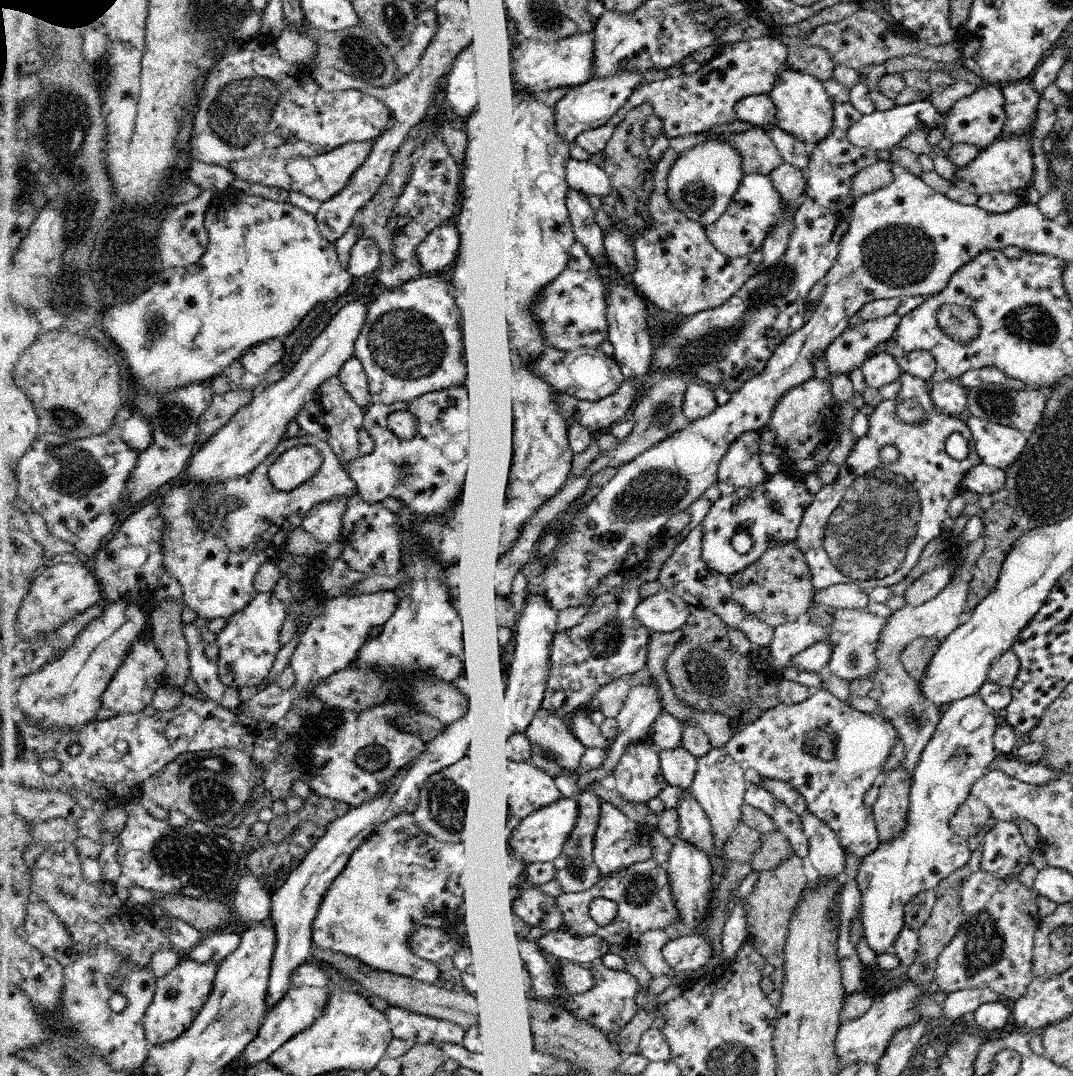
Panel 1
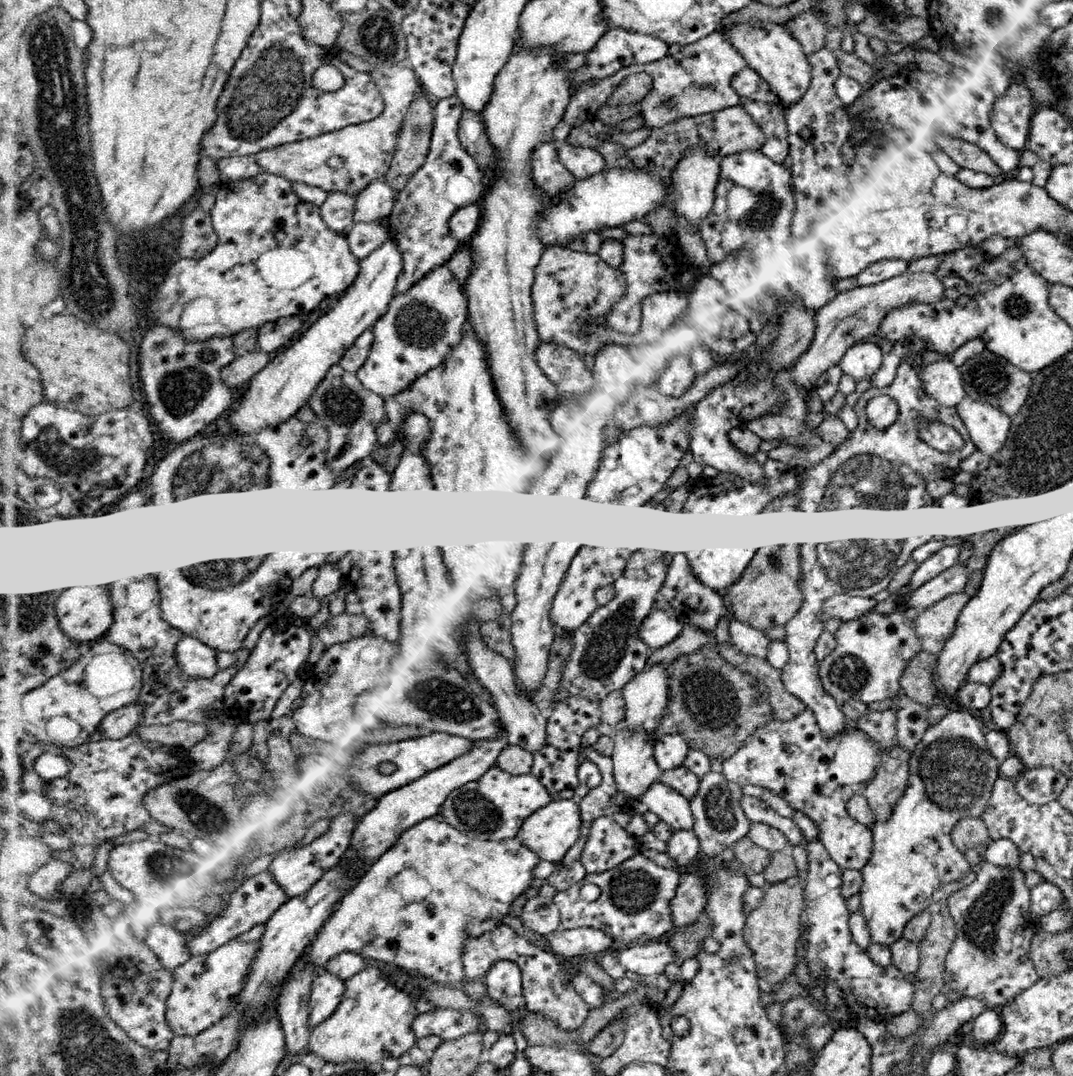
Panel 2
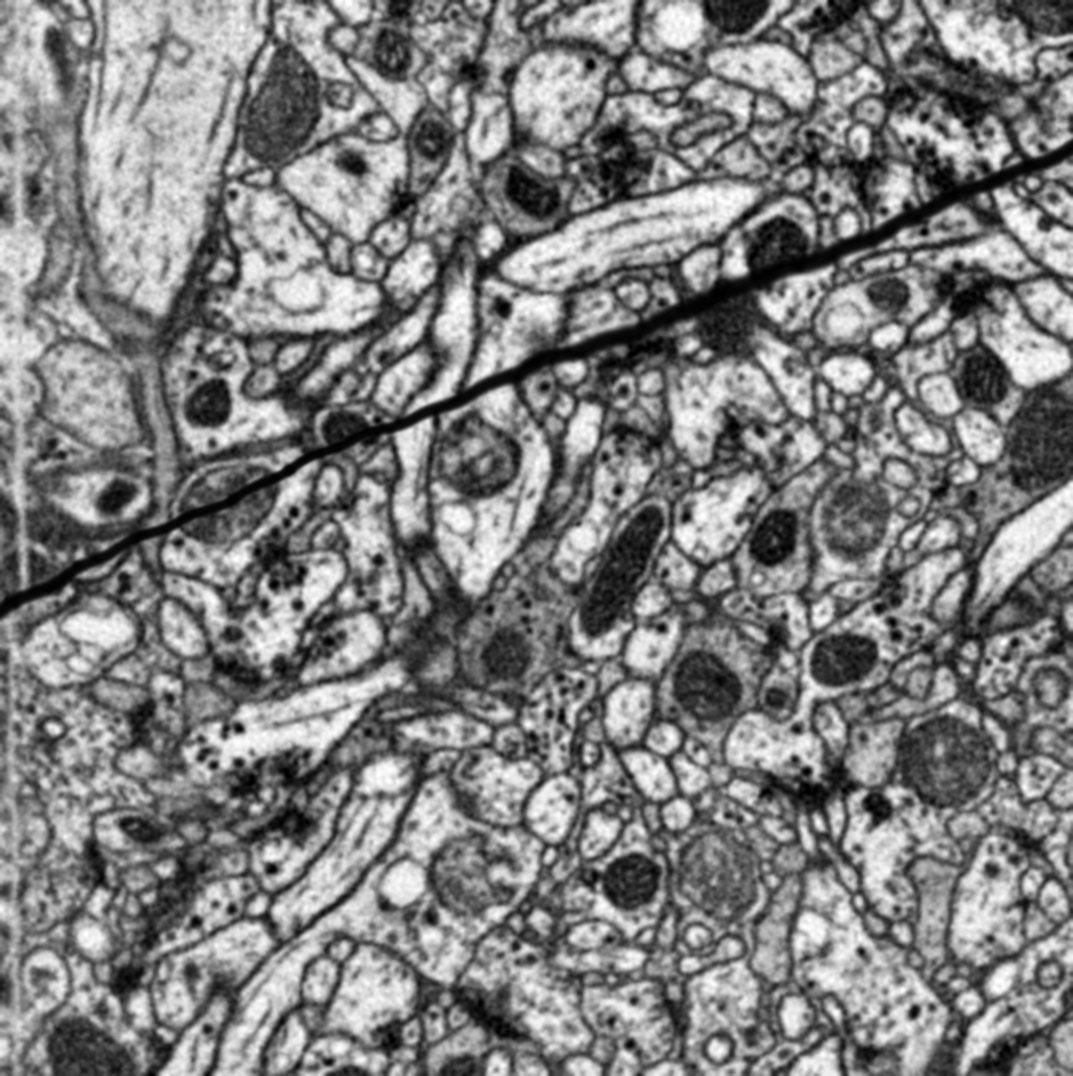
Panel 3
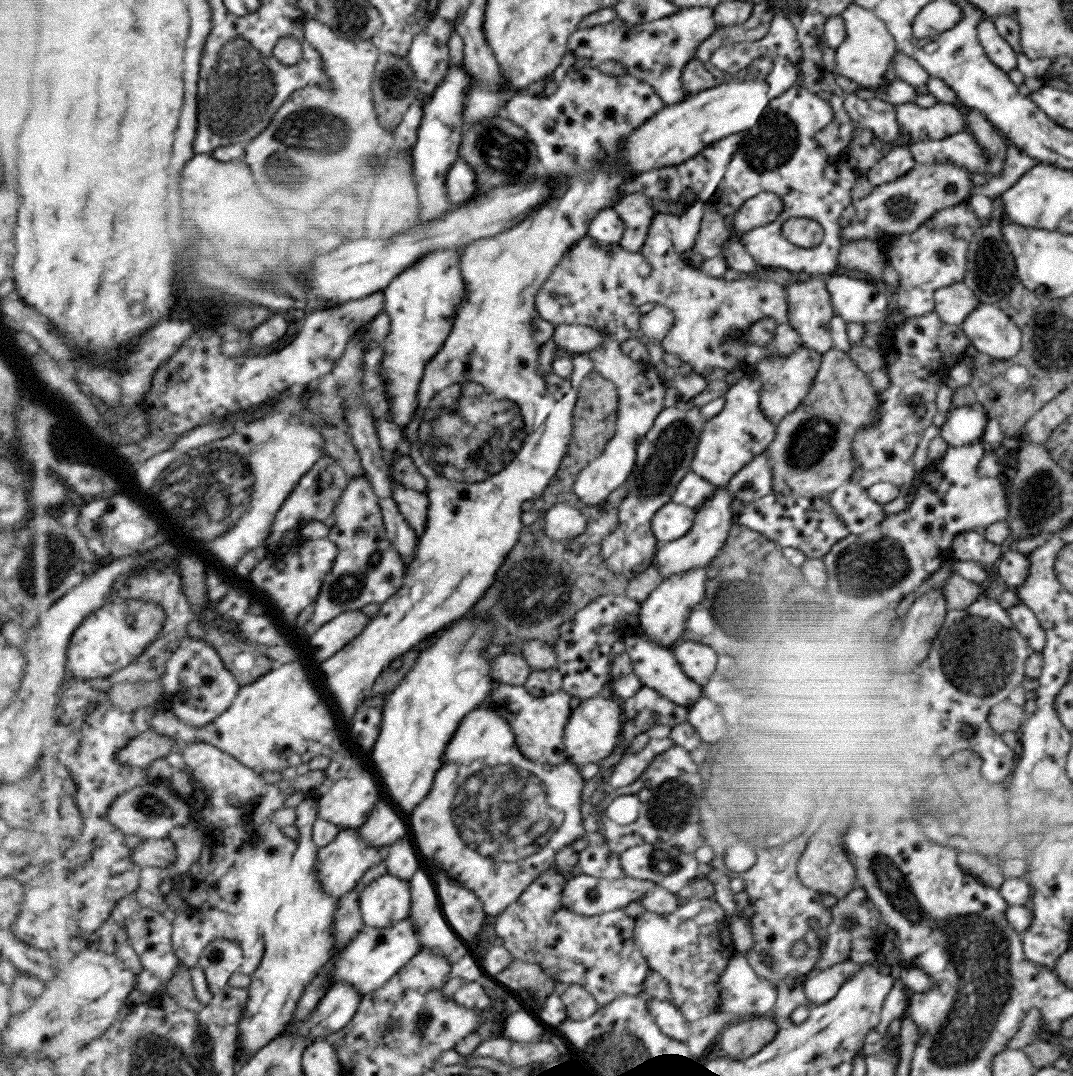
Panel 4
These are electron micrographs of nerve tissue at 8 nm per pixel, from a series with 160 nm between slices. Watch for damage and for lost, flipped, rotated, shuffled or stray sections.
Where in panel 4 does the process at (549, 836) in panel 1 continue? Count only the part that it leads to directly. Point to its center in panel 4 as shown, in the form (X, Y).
(596, 727)

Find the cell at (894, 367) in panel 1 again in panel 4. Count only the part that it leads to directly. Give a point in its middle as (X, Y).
(860, 301)

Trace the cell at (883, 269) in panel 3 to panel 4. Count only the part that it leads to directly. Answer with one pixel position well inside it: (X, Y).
(899, 162)

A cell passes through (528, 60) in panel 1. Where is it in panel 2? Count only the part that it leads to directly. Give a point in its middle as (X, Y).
(569, 19)

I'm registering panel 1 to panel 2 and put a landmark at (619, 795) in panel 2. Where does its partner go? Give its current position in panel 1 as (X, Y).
(628, 784)

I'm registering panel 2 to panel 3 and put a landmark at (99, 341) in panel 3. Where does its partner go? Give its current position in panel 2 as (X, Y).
(90, 319)

